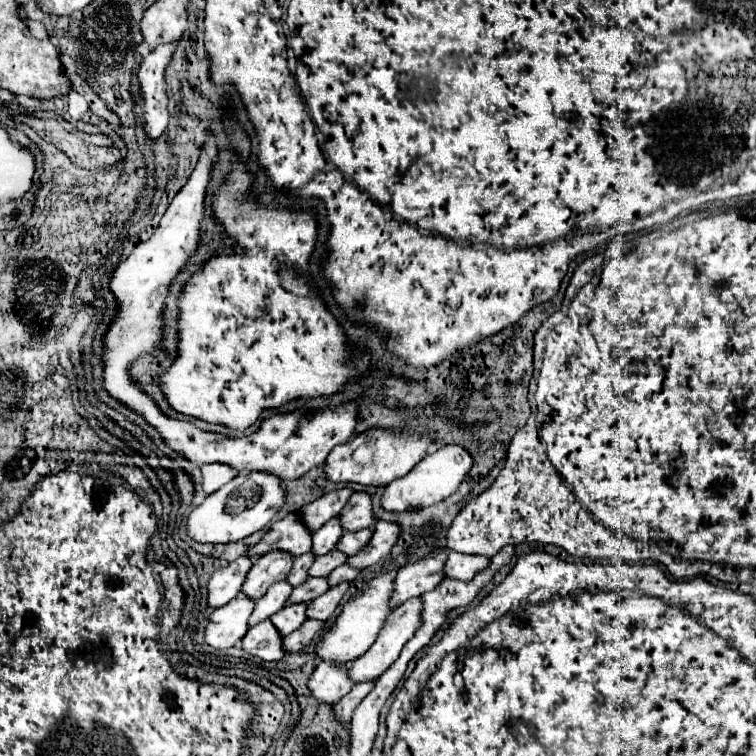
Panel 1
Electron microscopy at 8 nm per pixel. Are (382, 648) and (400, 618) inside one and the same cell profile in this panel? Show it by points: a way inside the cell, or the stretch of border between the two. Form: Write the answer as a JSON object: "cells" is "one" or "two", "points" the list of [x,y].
{"cells":"one","points":[[393,635]]}

